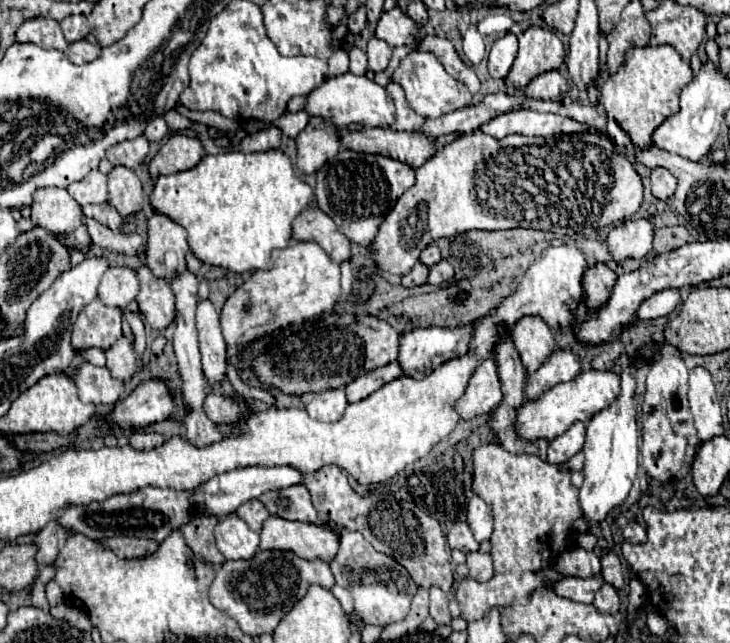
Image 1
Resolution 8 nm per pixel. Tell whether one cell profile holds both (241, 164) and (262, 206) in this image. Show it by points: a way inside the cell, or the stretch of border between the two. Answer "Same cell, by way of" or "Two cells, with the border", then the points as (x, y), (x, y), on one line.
Same cell, by way of (253, 184)

